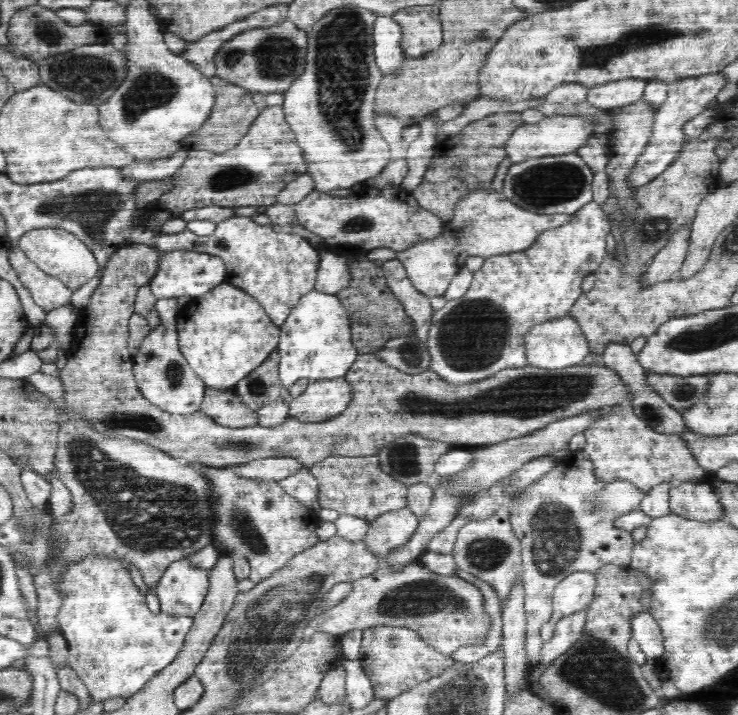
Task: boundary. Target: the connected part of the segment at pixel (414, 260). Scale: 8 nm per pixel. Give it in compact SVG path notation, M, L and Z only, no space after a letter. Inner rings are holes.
M478 188L478 190L472 190L470 194L466 194L457 202L452 220L444 223L442 232L439 232L438 236L430 240L418 241L418 244L414 244L412 248L398 252L396 259L405 266L412 284L422 294L429 297L443 296L454 275L465 266L466 260L470 256L482 256L486 260L497 255L523 252L536 242L537 236L540 236L542 232L558 228L570 219L571 215L569 214L543 215L542 213L527 211L506 199L503 193L495 192L493 189L481 190Z

